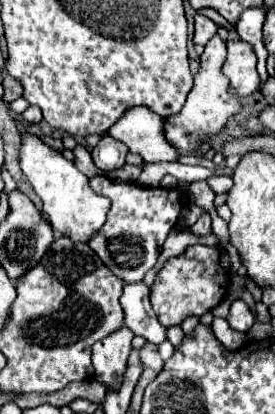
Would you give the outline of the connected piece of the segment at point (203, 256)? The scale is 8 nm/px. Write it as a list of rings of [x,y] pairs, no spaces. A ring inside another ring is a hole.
[[[191,245],[183,255],[171,257],[165,261],[163,269],[157,273],[151,287],[151,305],[161,325],[171,327],[179,325],[189,315],[205,315],[209,309],[217,307],[227,293],[229,271],[221,265],[219,247],[209,245]]]

